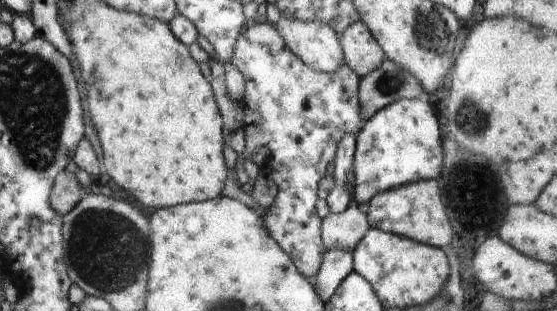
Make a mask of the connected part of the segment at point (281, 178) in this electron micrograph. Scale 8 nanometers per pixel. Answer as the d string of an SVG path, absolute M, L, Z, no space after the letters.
M269 21L249 27L235 42L232 61L244 75L246 122L242 126L245 134L245 151L239 157L244 163L259 147L269 149L268 159L273 163L273 181L277 186L276 198L270 209L263 215L265 227L276 244L291 259L297 271L311 279L321 267L327 251L320 234L322 219L315 210L317 203L317 184L325 177L327 165L334 160L339 140L343 135L359 128L360 107L358 104L358 85L360 77L343 63L333 73L315 71L307 67L299 57L287 49L281 34Z

